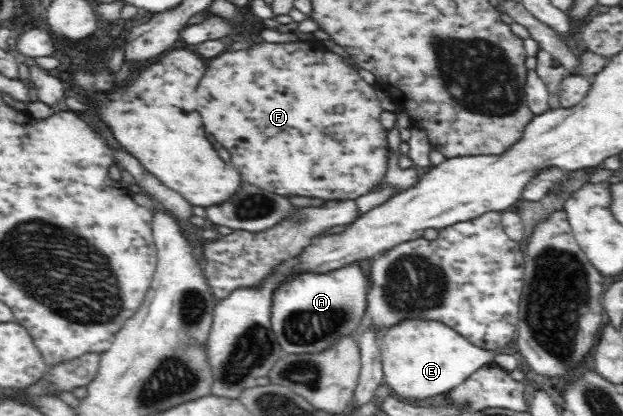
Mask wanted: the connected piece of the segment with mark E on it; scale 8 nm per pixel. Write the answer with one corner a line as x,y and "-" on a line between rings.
402,321
390,326
381,336
382,370
384,380
400,395
406,398
425,399
444,395
470,378
482,366
493,362
498,352
494,349
483,349
470,343
450,326
438,321

